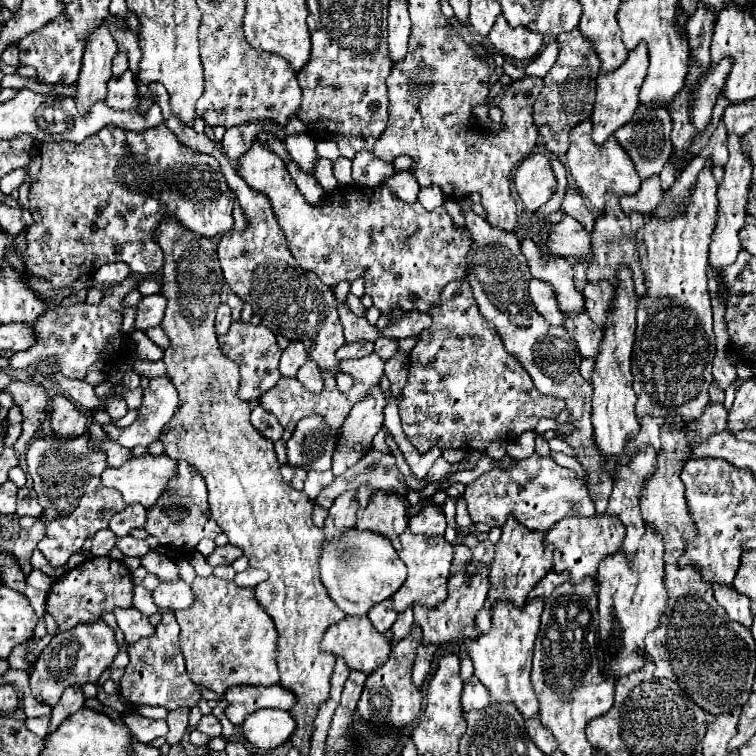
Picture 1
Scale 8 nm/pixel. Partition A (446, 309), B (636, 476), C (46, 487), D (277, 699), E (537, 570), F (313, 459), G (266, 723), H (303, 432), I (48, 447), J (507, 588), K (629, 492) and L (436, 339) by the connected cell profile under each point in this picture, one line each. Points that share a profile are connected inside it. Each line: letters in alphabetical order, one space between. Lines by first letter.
A L
B K
C I
D
E J
F H
G

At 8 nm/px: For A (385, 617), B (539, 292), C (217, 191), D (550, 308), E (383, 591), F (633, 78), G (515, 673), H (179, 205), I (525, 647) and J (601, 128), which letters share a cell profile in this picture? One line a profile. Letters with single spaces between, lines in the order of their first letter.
A
B D
C H
E
F J
G I

